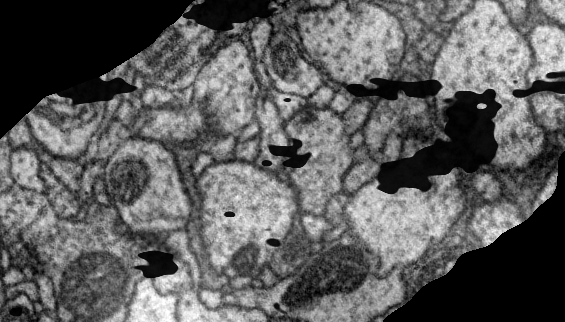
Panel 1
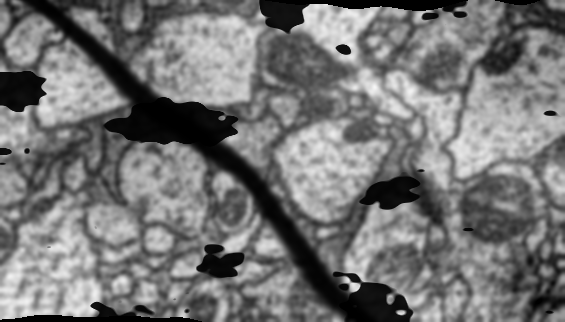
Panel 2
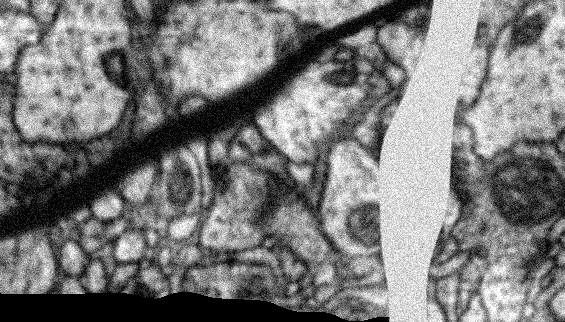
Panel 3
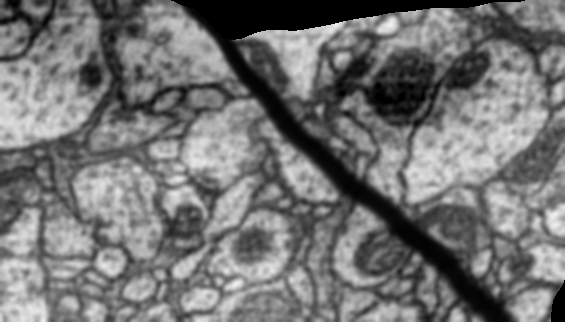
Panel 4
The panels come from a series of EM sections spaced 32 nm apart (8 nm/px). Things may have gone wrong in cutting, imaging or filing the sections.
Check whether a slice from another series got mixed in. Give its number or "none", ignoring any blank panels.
none

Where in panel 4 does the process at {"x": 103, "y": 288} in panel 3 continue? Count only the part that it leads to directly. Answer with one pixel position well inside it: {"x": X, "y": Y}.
{"x": 94, "y": 311}

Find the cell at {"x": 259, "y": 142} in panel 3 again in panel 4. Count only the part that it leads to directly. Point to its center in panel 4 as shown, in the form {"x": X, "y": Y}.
{"x": 274, "y": 191}

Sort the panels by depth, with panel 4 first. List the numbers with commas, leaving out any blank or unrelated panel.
4, 2, 1, 3

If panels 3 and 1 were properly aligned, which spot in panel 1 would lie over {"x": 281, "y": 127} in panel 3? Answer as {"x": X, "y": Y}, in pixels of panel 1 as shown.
{"x": 231, "y": 180}

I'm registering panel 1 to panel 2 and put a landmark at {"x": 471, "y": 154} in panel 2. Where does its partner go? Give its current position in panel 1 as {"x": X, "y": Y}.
{"x": 150, "y": 309}

